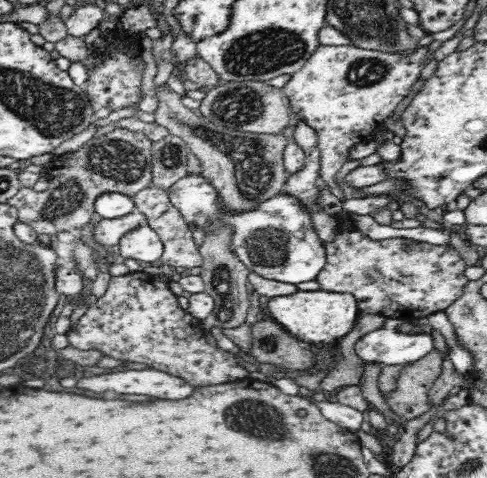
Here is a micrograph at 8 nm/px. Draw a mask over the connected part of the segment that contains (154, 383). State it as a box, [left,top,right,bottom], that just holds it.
[87,369,195,399]

